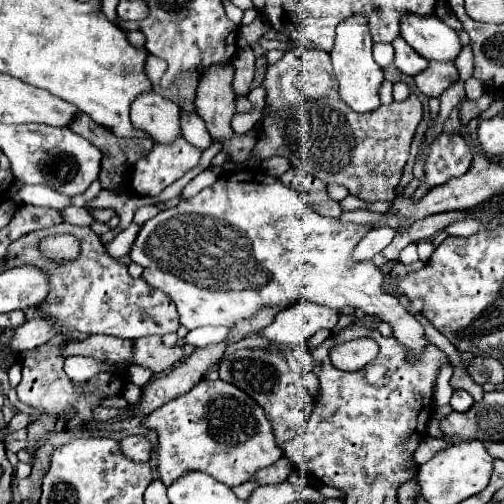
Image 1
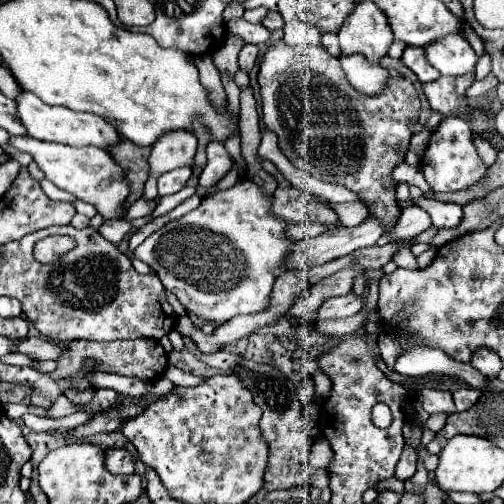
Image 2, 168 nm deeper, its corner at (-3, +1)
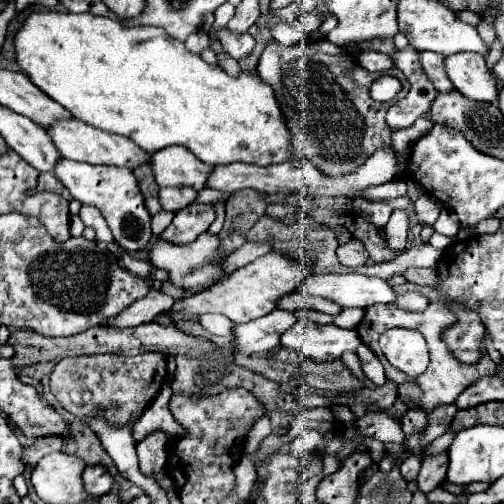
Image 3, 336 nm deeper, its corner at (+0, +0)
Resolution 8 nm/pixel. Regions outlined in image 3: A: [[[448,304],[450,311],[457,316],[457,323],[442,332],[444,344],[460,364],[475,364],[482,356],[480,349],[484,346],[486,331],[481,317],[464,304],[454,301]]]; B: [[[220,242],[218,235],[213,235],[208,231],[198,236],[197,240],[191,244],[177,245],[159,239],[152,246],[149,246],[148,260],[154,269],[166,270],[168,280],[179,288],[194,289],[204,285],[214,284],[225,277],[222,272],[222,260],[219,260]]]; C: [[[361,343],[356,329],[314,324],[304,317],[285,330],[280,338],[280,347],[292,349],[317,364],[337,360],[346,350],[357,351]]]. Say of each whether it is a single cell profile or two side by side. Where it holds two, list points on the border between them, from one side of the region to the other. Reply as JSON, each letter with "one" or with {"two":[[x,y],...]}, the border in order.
{"A":"one","B":"one","C":"one"}

